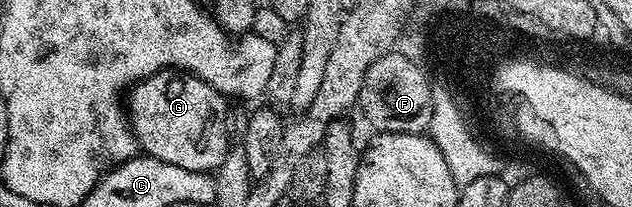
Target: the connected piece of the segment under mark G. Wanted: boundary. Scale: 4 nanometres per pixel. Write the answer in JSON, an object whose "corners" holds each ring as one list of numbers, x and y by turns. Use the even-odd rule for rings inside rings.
{"corners":[[161,70,142,82,135,82,128,91,128,121,134,139,143,155,160,160,164,164,177,164,180,168,192,168,214,172,232,147,231,119,226,112,227,95,212,84,200,80,195,74]]}

